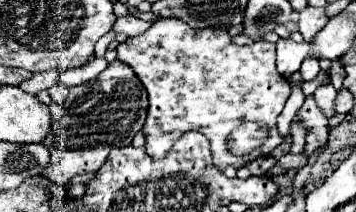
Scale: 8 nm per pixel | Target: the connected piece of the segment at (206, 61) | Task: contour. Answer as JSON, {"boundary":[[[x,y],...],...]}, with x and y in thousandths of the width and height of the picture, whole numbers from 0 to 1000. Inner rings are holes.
{"boundary":[[[444,90],[410,156],[382,165],[382,175],[365,175],[365,184],[354,184],[348,203],[337,203],[326,241],[331,241],[331,278],[348,288],[348,297],[360,297],[360,307],[382,335],[382,354],[393,363],[393,382],[404,392],[404,410],[410,410],[410,429],[416,429],[421,505],[416,505],[416,561],[410,561],[410,580],[404,580],[399,627],[404,627],[404,646],[410,646],[410,684],[404,684],[404,693],[410,693],[410,722],[416,722],[427,750],[466,741],[472,712],[483,703],[483,684],[489,684],[489,675],[506,656],[506,637],[522,627],[522,618],[562,618],[573,646],[584,646],[584,665],[590,665],[590,712],[596,712],[596,741],[601,741],[601,778],[607,778],[612,797],[635,797],[640,778],[674,797],[674,788],[697,778],[708,750],[725,750],[725,741],[736,741],[736,731],[758,731],[775,693],[787,693],[787,684],[798,675],[798,646],[792,646],[792,637],[781,627],[781,608],[775,608],[775,561],[758,561],[758,552],[781,552],[781,542],[792,533],[798,486],[803,486],[803,467],[815,458],[815,392],[809,392],[803,363],[792,363],[792,354],[781,344],[781,325],[775,325],[775,212],[770,212],[770,203],[719,193],[719,203],[702,212],[702,222],[674,222],[674,212],[657,212],[657,203],[652,203],[652,175],[640,165],[635,137],[539,137],[534,118],[522,118],[522,108],[506,99],[506,90]],[[753,561],[758,561],[758,656],[753,656],[753,675],[742,675],[742,693],[730,693],[730,703],[719,703],[719,712],[708,712],[708,722],[697,722],[697,731],[685,731],[685,741],[657,741],[652,722],[640,722],[635,675],[640,675],[640,637],[646,637],[652,608],[663,608],[669,590],[680,590],[680,580],[691,580],[691,571],[753,571]]]}

